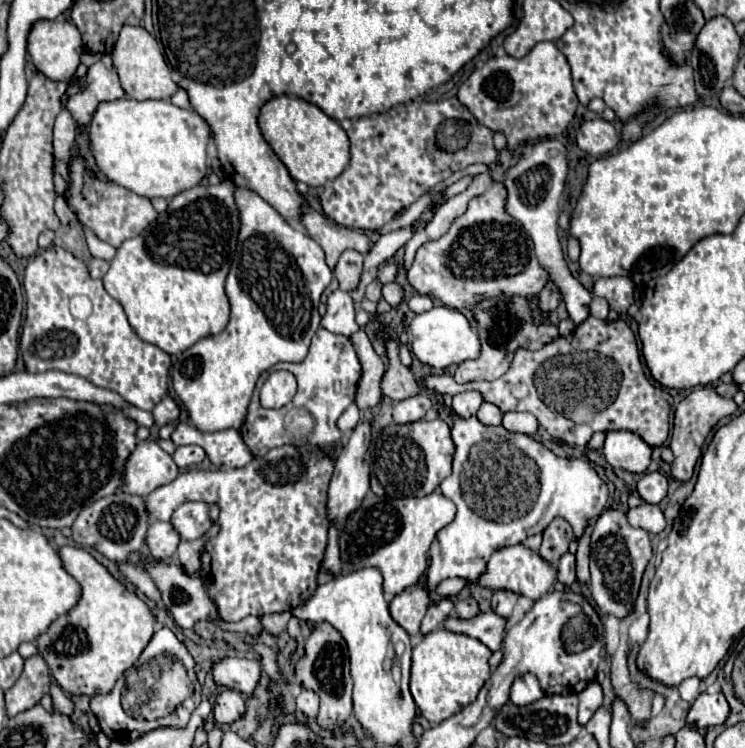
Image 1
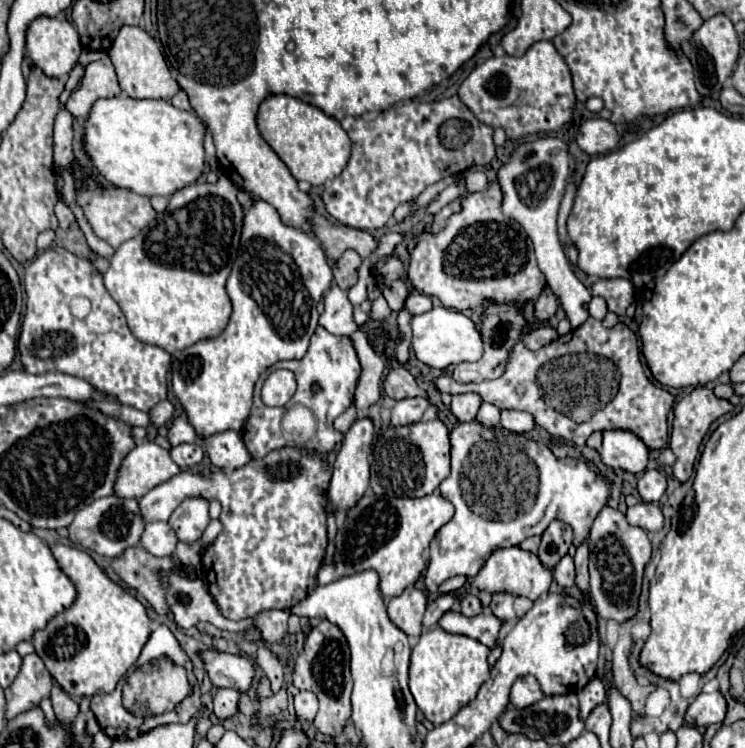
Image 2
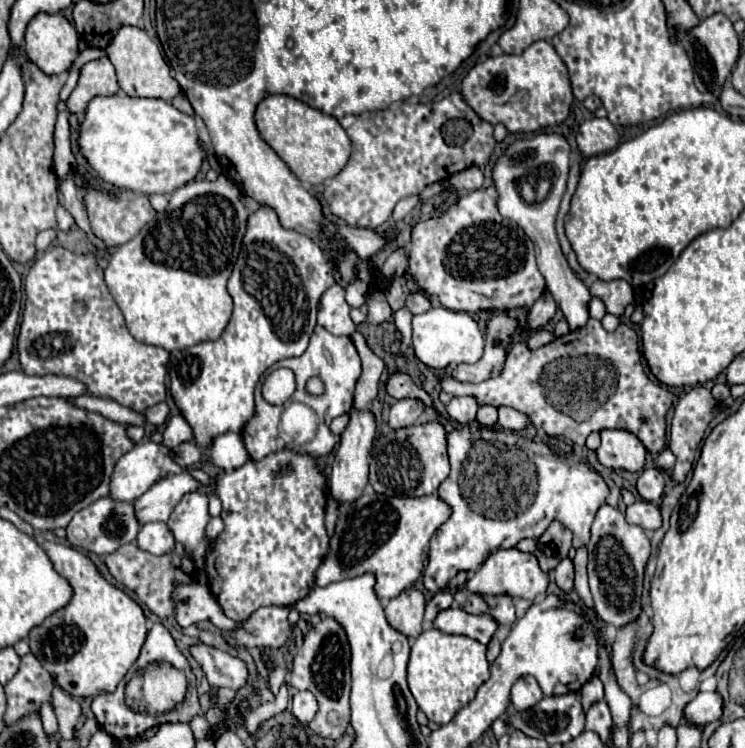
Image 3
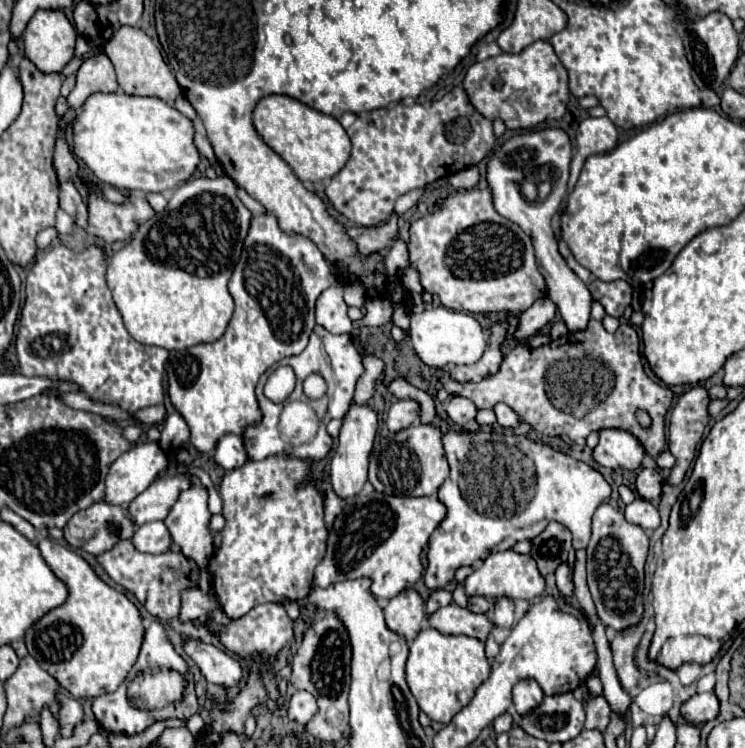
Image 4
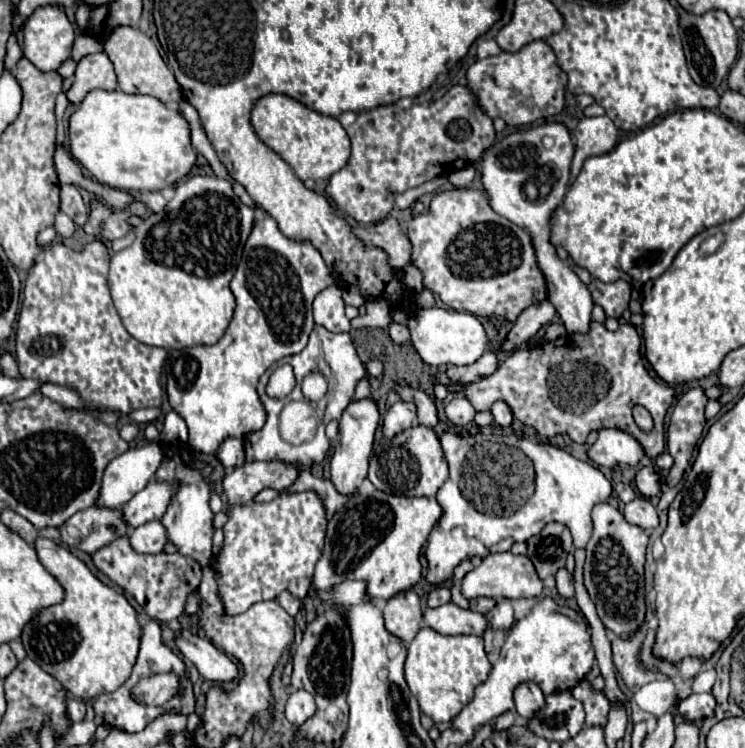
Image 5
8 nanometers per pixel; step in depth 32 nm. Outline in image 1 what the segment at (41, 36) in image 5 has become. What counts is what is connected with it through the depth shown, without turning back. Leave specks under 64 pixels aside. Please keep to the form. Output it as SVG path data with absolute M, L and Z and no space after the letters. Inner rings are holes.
M64 18L36 22L30 30L28 54L34 66L44 76L48 76L48 80L72 80L72 76L76 74L76 68L80 66L82 52L84 52L84 44L82 44L82 36L78 28L72 22L66 22Z

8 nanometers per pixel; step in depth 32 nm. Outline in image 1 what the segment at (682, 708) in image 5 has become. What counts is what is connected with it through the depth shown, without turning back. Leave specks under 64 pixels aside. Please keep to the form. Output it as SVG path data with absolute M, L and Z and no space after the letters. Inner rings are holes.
M722 692L718 694L700 694L688 712L688 724L698 730L710 726L722 726L728 720L728 702Z

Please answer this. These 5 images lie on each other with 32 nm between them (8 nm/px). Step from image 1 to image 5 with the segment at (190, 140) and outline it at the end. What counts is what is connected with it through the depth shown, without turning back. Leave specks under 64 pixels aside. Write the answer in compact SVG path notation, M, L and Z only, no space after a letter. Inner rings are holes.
M92 90L84 98L70 118L70 154L84 168L88 168L88 172L94 174L100 184L128 192L160 192L174 186L180 178L190 174L198 156L190 140L190 124L178 110L170 110L164 102L152 96L126 94L122 90Z

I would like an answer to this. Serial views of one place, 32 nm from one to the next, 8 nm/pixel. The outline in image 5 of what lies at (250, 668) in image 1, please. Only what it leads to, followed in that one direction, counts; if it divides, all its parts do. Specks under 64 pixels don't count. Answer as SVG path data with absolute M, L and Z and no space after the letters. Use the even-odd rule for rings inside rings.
M180 632L176 644L182 650L182 654L196 664L198 672L206 680L216 684L228 684L238 678L238 664L212 642L202 640L192 632Z

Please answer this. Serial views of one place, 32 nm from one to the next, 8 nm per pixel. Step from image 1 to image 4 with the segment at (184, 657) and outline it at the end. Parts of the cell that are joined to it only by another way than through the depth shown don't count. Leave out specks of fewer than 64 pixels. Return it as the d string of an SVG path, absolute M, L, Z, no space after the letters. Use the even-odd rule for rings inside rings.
M152 622L150 628L145 630L144 644L140 654L147 654L147 660L153 660L151 668L186 668L186 660L176 654L164 626L160 622ZM176 666L176 668L174 668Z

